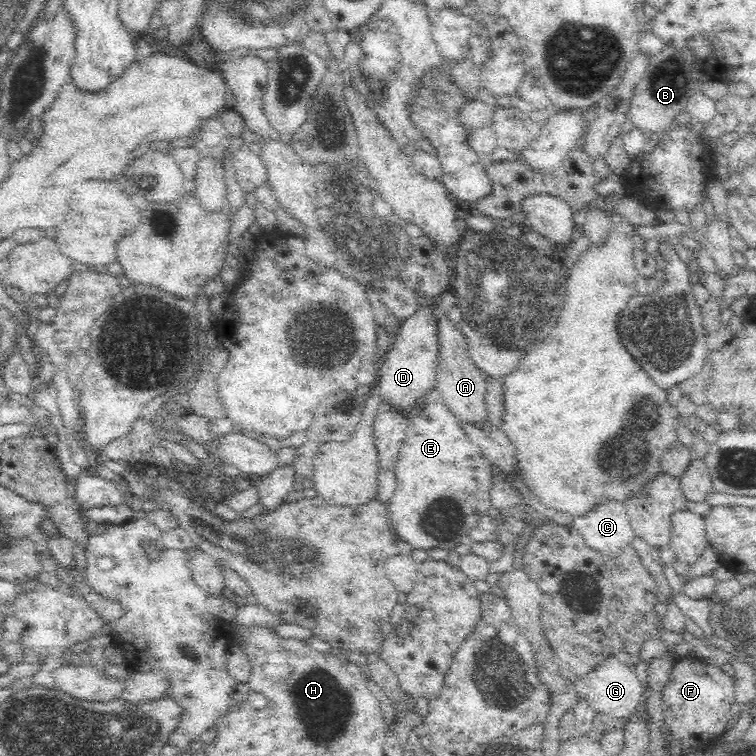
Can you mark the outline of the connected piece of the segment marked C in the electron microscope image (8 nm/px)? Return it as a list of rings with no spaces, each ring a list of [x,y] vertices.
[[[616,501],[602,502],[600,506],[596,506],[591,513],[586,516],[578,516],[570,523],[570,526],[576,529],[576,532],[584,539],[586,546],[592,550],[598,551],[609,558],[618,558],[622,554],[622,550],[632,544],[632,540],[636,538],[633,531],[629,516],[627,515],[625,506]]]

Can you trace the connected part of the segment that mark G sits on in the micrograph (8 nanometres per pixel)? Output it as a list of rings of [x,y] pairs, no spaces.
[[[620,659],[607,660],[594,672],[590,672],[585,686],[592,688],[592,690],[588,690],[588,698],[590,698],[590,704],[596,704],[594,708],[598,714],[606,714],[606,716],[610,714],[614,718],[624,718],[624,716],[632,718],[644,706],[644,691],[647,685],[636,677],[634,670],[626,668],[624,663],[620,664]]]

